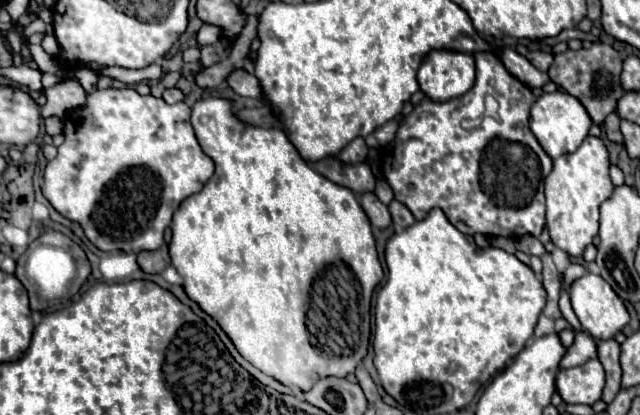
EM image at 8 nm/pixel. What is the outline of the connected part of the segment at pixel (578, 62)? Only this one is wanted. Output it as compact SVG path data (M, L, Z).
M592 44L592 48L584 50L566 50L562 54L554 56L554 64L550 66L548 74L550 80L558 86L562 86L568 94L572 94L574 98L578 98L582 102L582 106L588 110L590 118L592 118L592 128L590 134L592 136L600 136L600 124L604 122L604 118L610 112L616 112L616 102L618 98L624 94L622 86L620 86L620 72L622 72L622 58L618 56L618 52L608 46L608 44Z

